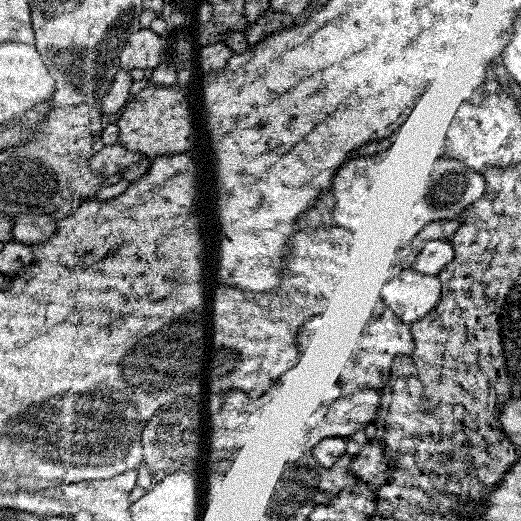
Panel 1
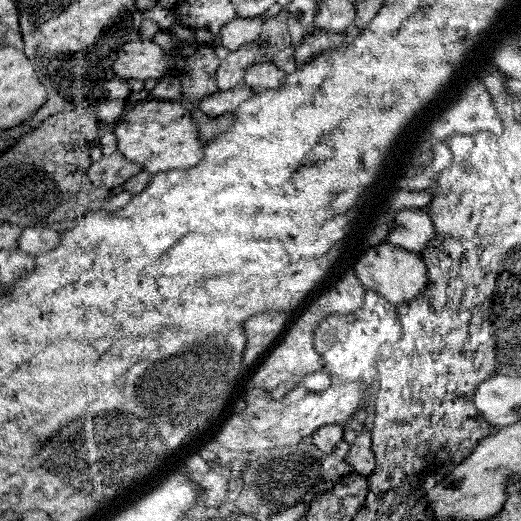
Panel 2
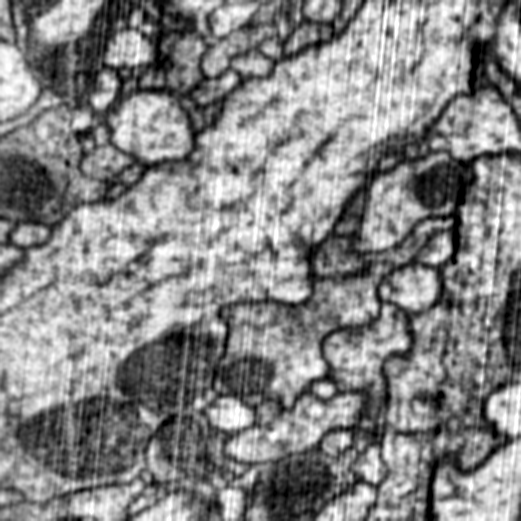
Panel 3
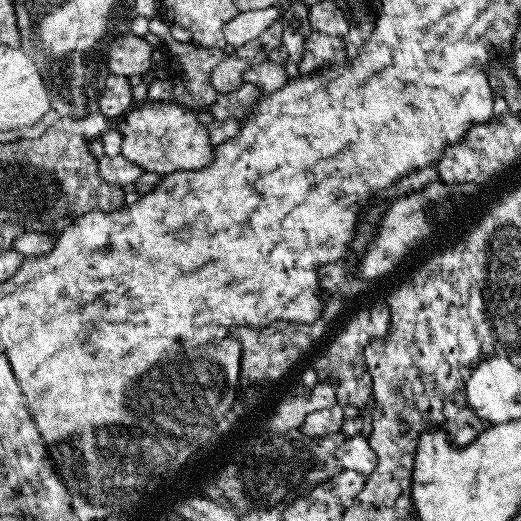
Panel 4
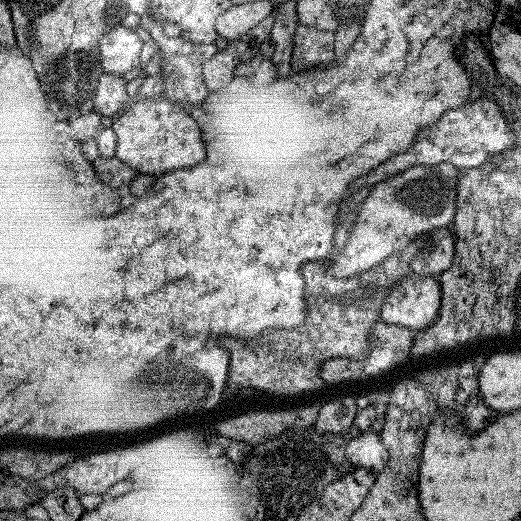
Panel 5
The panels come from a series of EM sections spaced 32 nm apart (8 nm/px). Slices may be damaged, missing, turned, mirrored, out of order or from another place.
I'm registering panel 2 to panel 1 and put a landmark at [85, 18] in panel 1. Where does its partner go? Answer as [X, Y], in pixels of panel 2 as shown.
[74, 25]

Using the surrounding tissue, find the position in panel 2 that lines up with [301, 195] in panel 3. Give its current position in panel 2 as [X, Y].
[331, 220]

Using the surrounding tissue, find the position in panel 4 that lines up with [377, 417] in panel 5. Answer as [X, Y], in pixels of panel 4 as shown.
[366, 425]

